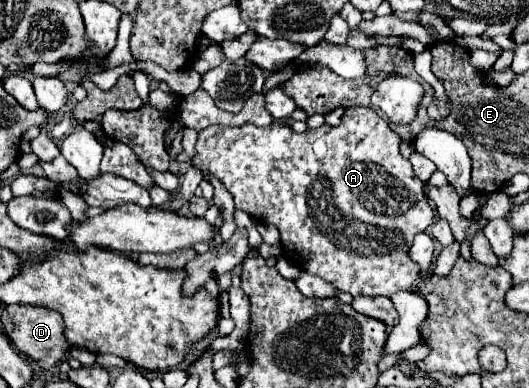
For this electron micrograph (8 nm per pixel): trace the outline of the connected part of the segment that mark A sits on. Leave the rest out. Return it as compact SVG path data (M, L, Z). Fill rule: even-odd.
M351 106L351 108L345 108L345 114L343 114L343 120L339 126L323 124L319 128L305 130L303 134L297 134L287 124L279 124L279 122L273 122L267 128L259 128L253 124L245 124L245 126L219 126L219 124L215 124L215 126L209 126L209 128L199 132L199 138L195 144L195 156L191 158L191 164L215 174L223 182L223 186L229 190L229 194L233 196L233 202L237 208L245 210L257 222L261 220L265 224L273 224L281 234L283 254L287 258L295 260L301 270L323 278L325 282L333 284L337 290L347 292L351 296L355 296L355 294L391 296L399 290L411 290L419 282L421 270L419 270L417 262L411 262L409 248L411 248L415 234L427 230L433 224L433 210L429 206L429 200L423 194L423 182L415 176L411 162L399 154L399 144L401 144L399 134L395 134L389 128L389 122L377 110L363 108L363 106Z

